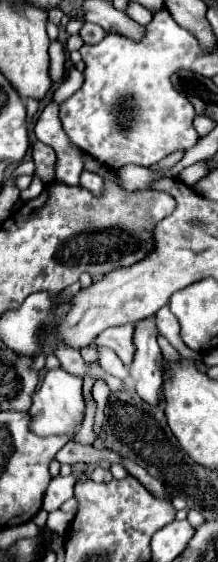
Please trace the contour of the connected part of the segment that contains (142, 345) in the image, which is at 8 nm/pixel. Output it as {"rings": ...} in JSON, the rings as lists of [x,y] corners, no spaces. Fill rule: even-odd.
{"rings":[[[146,319],[136,325],[136,333],[134,333],[136,355],[130,365],[130,377],[134,379],[134,389],[150,405],[160,405],[162,399],[162,391],[160,391],[162,375],[158,365],[158,359],[162,355],[156,343],[156,333],[158,331],[154,319]]]}

